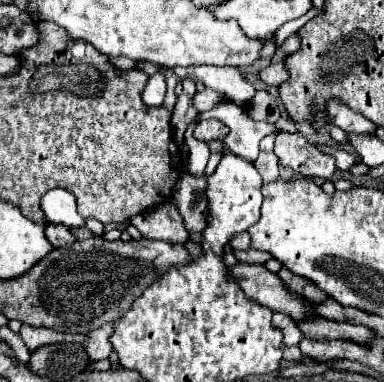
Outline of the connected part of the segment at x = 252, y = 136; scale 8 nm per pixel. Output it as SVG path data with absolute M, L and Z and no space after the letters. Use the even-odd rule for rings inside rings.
M221 103L211 111L205 111L196 116L196 121L200 122L207 119L219 119L229 127L229 135L225 137L225 147L247 159L255 161L259 155L259 141L269 135L271 131L283 130L289 133L296 133L297 130L292 121L281 117L275 124L265 123L265 121L253 121L249 113L235 105L235 103Z

